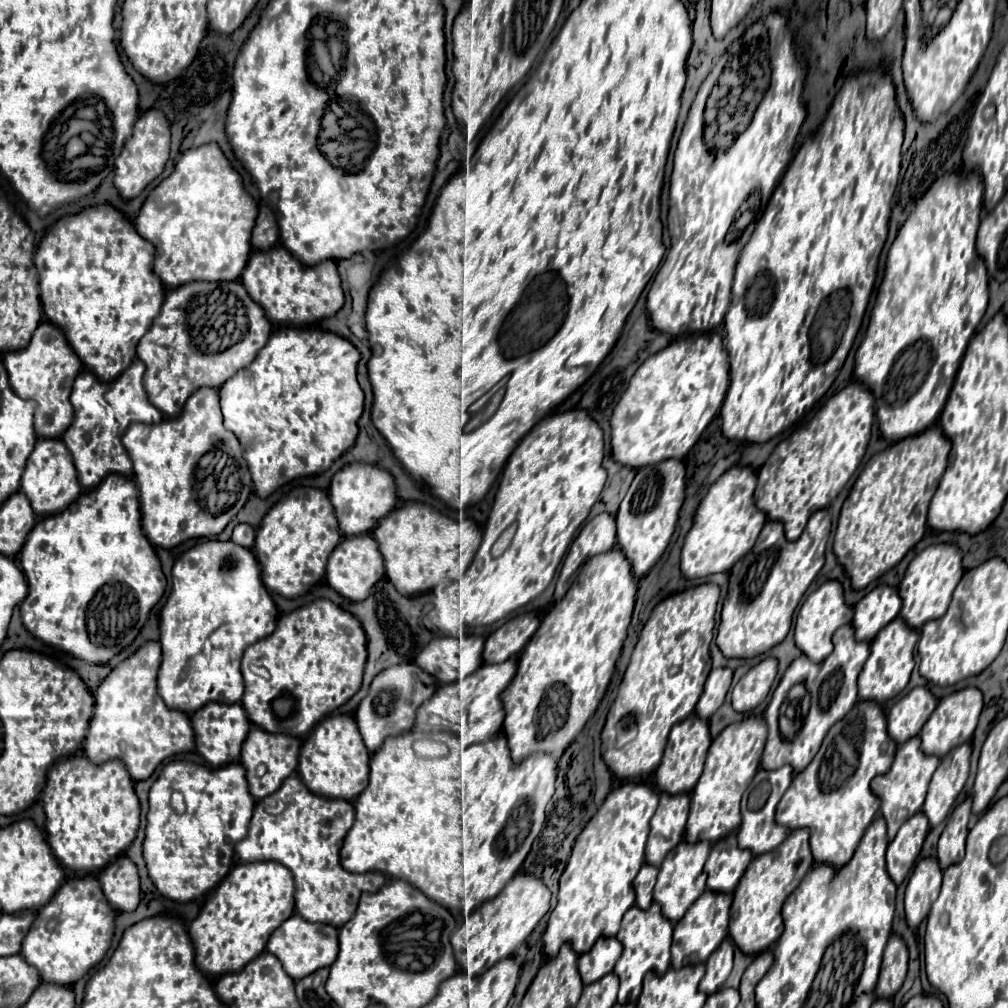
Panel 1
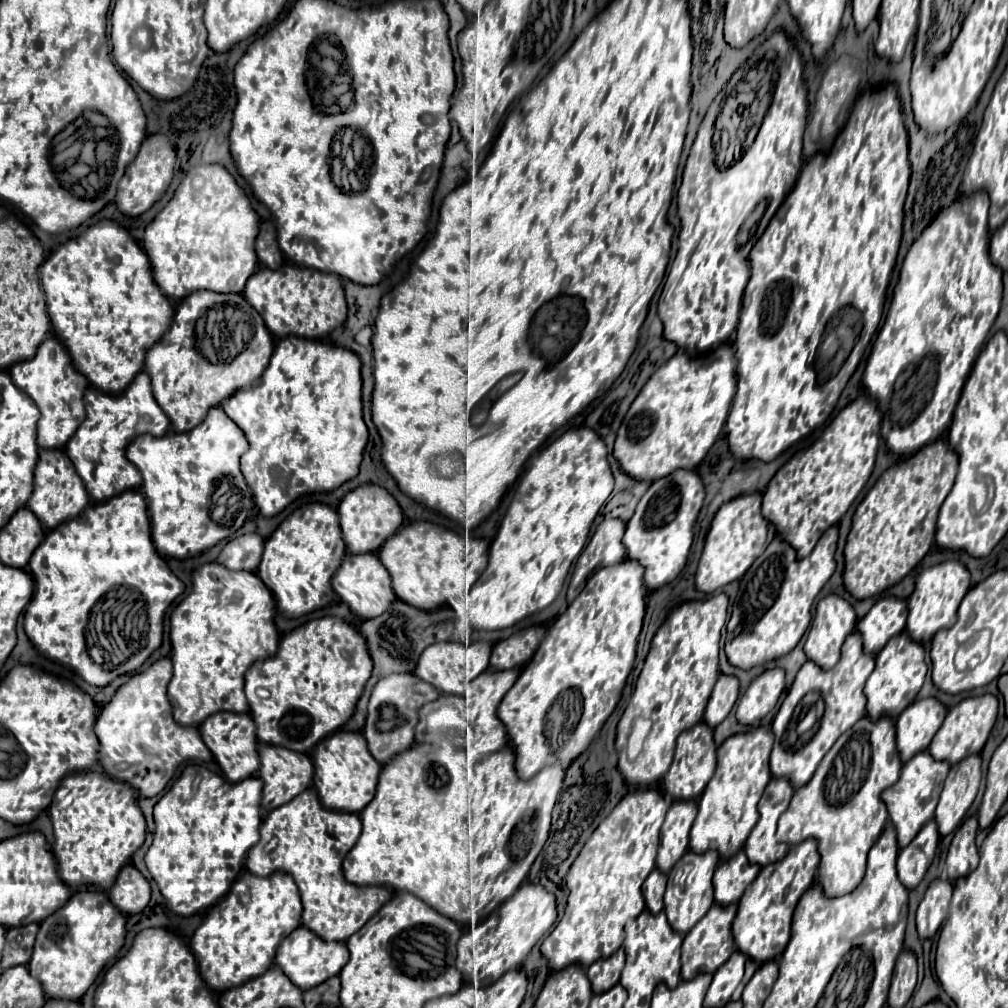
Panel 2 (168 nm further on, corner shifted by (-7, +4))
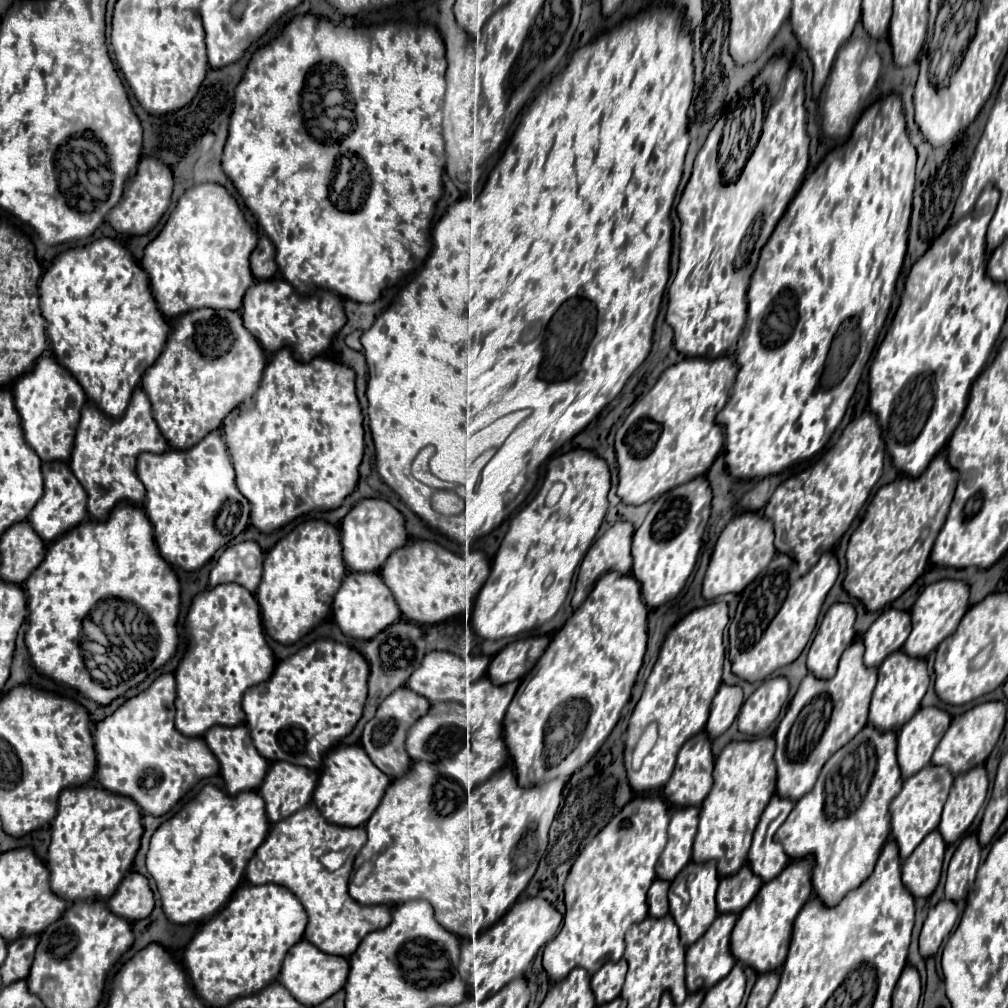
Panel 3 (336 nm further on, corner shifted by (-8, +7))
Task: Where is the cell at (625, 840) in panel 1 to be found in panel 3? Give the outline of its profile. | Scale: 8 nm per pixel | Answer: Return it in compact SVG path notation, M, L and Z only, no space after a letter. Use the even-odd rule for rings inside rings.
M636 796L630 800L608 824L602 828L596 838L580 852L572 870L564 882L564 904L566 916L560 934L550 940L544 948L544 970L552 982L560 982L572 972L572 968L584 968L590 974L598 972L606 962L618 962L624 954L624 934L632 924L642 922L648 916L646 892L656 878L654 866L668 840L668 822L670 814L662 800Z

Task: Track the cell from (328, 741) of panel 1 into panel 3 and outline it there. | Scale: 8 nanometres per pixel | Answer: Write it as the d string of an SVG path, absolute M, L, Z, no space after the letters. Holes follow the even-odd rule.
M336 746L324 758L318 786L314 790L314 804L330 824L346 828L364 826L368 816L372 816L372 812L378 808L388 784L388 776L384 776L384 772L372 764L360 746Z

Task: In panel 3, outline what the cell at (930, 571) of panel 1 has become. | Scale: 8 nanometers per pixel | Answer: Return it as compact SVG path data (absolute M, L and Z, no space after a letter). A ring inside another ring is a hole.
M940 580L924 588L916 604L912 606L912 632L908 640L904 642L904 652L912 658L926 658L930 652L934 652L940 642L948 636L952 636L968 610L968 586L958 580Z

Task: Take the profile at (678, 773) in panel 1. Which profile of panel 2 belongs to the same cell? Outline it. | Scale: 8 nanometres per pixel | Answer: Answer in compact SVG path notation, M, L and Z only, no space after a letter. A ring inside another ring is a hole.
M697 723L695 727L683 731L677 737L677 747L675 747L675 757L673 763L667 771L667 775L663 777L665 783L665 791L673 797L673 799L699 799L707 781L713 777L715 773L715 741L713 741L713 729L707 727L707 723Z

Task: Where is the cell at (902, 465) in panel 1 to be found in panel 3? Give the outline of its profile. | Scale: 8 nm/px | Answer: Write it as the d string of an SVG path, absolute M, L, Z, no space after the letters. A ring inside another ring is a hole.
M938 454L928 470L918 478L898 478L882 486L846 550L848 570L844 590L862 600L868 612L878 612L900 598L926 570L932 544L948 516L950 502L958 484L958 472Z

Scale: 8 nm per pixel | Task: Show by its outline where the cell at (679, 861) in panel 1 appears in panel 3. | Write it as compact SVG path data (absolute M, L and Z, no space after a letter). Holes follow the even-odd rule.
M712 860L706 864L697 864L691 861L670 883L669 911L680 928L682 946L686 946L686 948L692 946L700 936L704 936L704 932L710 928L712 920L716 920L718 910L716 910L714 896L716 896L718 882L720 882L720 878L716 872L716 862Z

